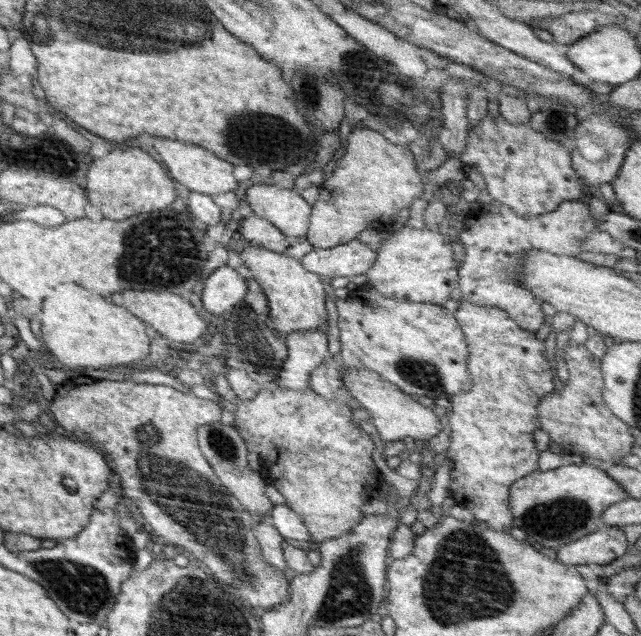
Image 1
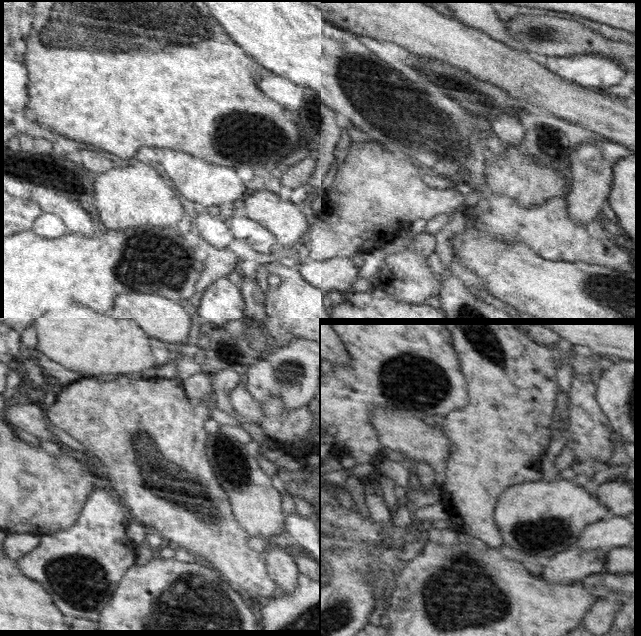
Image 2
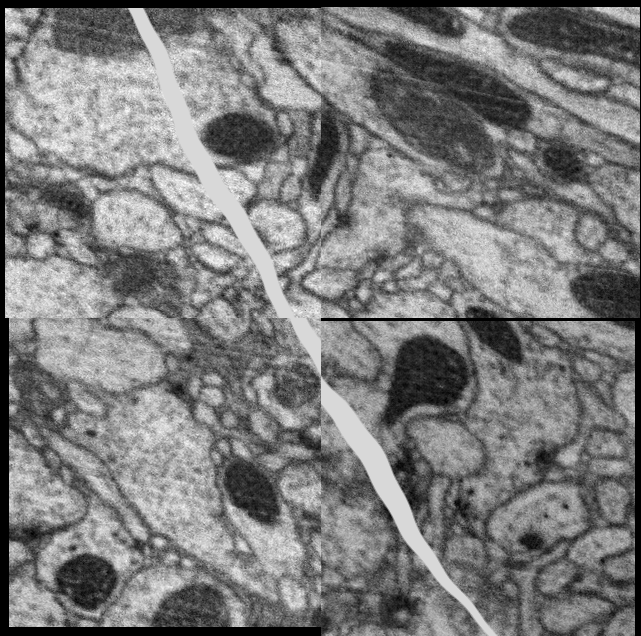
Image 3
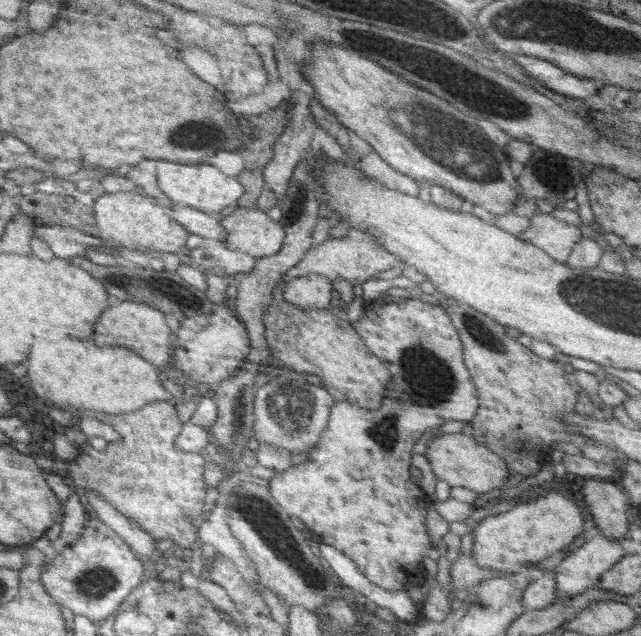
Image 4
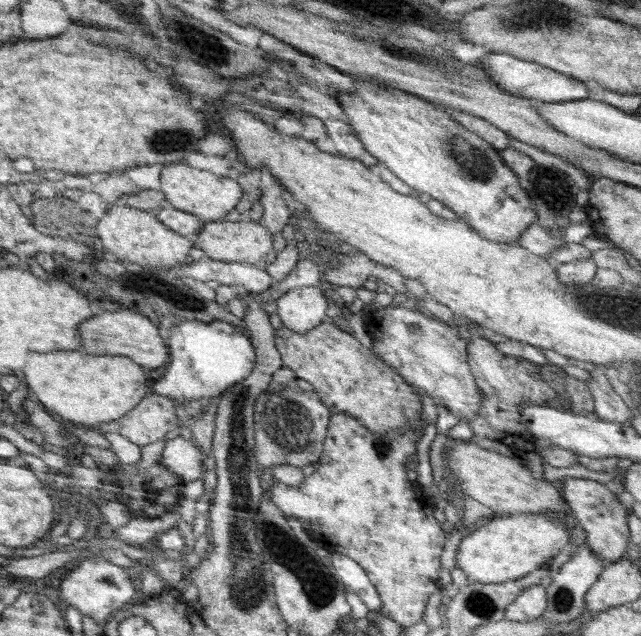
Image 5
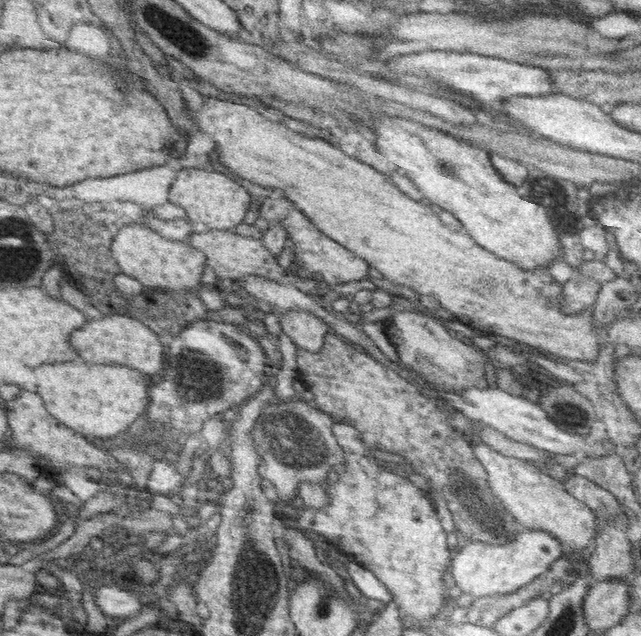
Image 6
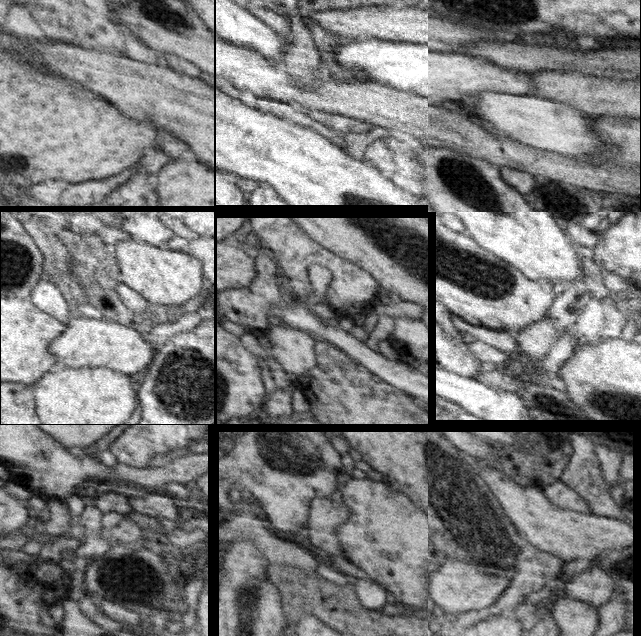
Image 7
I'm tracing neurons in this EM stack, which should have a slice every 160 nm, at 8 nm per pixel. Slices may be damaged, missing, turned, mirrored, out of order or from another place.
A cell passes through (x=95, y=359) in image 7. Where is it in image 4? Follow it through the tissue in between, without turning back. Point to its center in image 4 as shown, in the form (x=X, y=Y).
(x=139, y=327)

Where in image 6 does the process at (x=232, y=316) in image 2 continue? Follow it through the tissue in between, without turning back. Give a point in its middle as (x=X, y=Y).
(x=212, y=366)

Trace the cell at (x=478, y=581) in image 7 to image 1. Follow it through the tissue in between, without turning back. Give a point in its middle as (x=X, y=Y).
(x=554, y=508)

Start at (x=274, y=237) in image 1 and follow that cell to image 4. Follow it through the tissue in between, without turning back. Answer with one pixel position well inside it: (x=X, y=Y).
(x=208, y=226)

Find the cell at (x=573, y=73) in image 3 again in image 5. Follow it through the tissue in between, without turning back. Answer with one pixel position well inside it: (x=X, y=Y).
(x=529, y=80)

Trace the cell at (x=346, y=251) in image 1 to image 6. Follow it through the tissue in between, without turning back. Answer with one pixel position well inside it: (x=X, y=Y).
(x=306, y=330)

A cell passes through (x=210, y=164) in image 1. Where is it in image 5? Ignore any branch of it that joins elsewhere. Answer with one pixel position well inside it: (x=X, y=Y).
(x=210, y=197)

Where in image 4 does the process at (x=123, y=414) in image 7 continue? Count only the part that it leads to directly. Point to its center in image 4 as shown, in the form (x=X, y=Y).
(x=74, y=374)

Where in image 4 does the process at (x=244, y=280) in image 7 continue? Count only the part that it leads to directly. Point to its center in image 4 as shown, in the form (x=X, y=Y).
(x=250, y=231)

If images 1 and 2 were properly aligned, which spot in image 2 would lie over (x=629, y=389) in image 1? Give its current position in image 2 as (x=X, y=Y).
(x=622, y=395)

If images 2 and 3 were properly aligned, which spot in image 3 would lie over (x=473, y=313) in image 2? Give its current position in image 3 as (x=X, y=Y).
(x=488, y=310)

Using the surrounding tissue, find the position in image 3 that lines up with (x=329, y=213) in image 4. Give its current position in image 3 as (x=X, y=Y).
(x=338, y=213)

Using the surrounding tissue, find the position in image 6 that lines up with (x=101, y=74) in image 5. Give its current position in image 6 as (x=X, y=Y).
(x=109, y=76)

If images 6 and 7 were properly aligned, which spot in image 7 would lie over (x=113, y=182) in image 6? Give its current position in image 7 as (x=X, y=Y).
(x=104, y=174)

